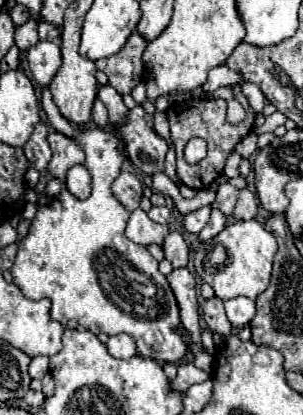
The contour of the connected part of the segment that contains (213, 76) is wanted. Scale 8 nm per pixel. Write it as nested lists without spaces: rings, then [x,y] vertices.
[[[225,64],[221,66],[215,66],[211,72],[209,72],[209,78],[207,82],[203,84],[203,90],[205,92],[215,92],[219,86],[233,86],[241,80],[241,76],[233,70],[229,70]]]

